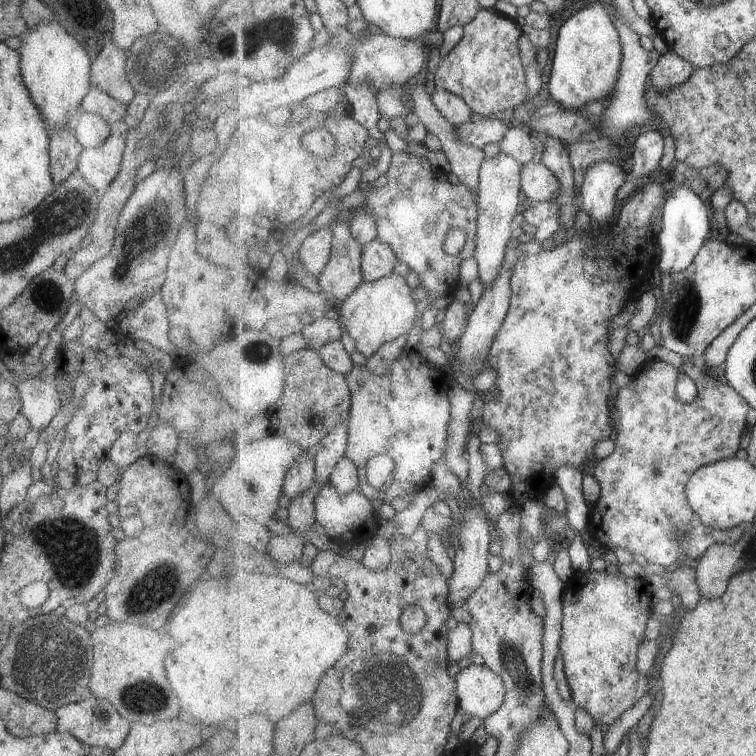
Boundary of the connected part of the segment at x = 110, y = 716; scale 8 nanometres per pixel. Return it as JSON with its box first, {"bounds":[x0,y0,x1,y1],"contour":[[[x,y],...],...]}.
{"bounds":[55,698,131,751],"contour":[[[88,698],[78,703],[71,703],[55,711],[57,717],[57,732],[68,732],[77,740],[90,747],[108,748],[116,751],[126,740],[131,723],[116,712],[116,708],[108,700]]]}

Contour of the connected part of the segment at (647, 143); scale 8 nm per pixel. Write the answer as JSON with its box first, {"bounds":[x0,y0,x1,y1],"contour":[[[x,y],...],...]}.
{"bounds":[631,130,666,179],"contour":[[[650,130],[642,134],[636,142],[636,149],[632,159],[634,166],[631,179],[647,178],[664,165],[666,155],[666,138],[660,130]]]}

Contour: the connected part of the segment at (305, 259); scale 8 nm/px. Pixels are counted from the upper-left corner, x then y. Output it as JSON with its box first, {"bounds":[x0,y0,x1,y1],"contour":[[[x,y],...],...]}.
{"bounds":[298,221,334,278],"contour":[[[334,221],[314,231],[298,251],[299,260],[309,274],[320,278],[326,266],[330,263],[334,243]]]}

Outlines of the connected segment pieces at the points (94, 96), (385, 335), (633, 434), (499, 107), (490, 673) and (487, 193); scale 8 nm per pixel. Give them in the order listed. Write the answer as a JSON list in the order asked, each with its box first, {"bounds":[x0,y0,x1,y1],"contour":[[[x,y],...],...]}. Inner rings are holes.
[{"bounds":[80,86,127,127],"contour":[[[90,86],[90,92],[80,104],[81,113],[94,113],[103,118],[112,127],[118,122],[124,121],[127,106],[111,98],[106,92],[96,86]]]},{"bounds":[338,272,418,358],"contour":[[[395,272],[380,280],[365,281],[352,296],[338,304],[338,312],[349,335],[355,339],[357,350],[367,358],[375,356],[390,340],[408,335],[418,324],[418,300],[414,298],[414,288],[406,276]]]},{"bounds":[589,360,753,570],"contour":[[[650,360],[640,375],[615,394],[613,403],[621,422],[616,424],[615,451],[601,460],[593,473],[600,480],[603,492],[594,506],[589,531],[610,549],[621,548],[631,554],[642,554],[649,563],[656,564],[658,570],[671,570],[682,558],[682,538],[695,528],[693,523],[698,518],[688,498],[688,482],[700,468],[732,458],[740,452],[744,432],[749,427],[748,414],[753,406],[732,383],[720,382],[694,361],[685,361],[679,369],[660,360]],[[680,372],[690,374],[700,386],[700,396],[690,404],[684,404],[678,398]]]},{"bounds":[435,9,529,118],"contour":[[[486,9],[471,24],[465,27],[463,39],[439,64],[435,77],[437,88],[454,92],[471,105],[474,112],[484,118],[499,117],[505,110],[514,109],[529,100],[527,64],[521,50],[521,40],[525,34],[515,19]]]},{"bounds":[457,664,507,720],"contour":[[[472,664],[460,672],[457,679],[460,708],[464,714],[487,720],[499,712],[507,700],[504,678],[488,664]]]},{"bounds":[475,153,525,289],"contour":[[[500,153],[495,158],[484,159],[482,166],[481,190],[479,191],[479,232],[475,258],[478,258],[478,262],[480,262],[480,282],[487,289],[492,284],[496,284],[496,278],[502,274],[502,268],[506,264],[508,246],[518,232],[516,226],[513,225],[514,220],[525,207],[522,205],[522,163],[518,162],[514,156]]]}]

